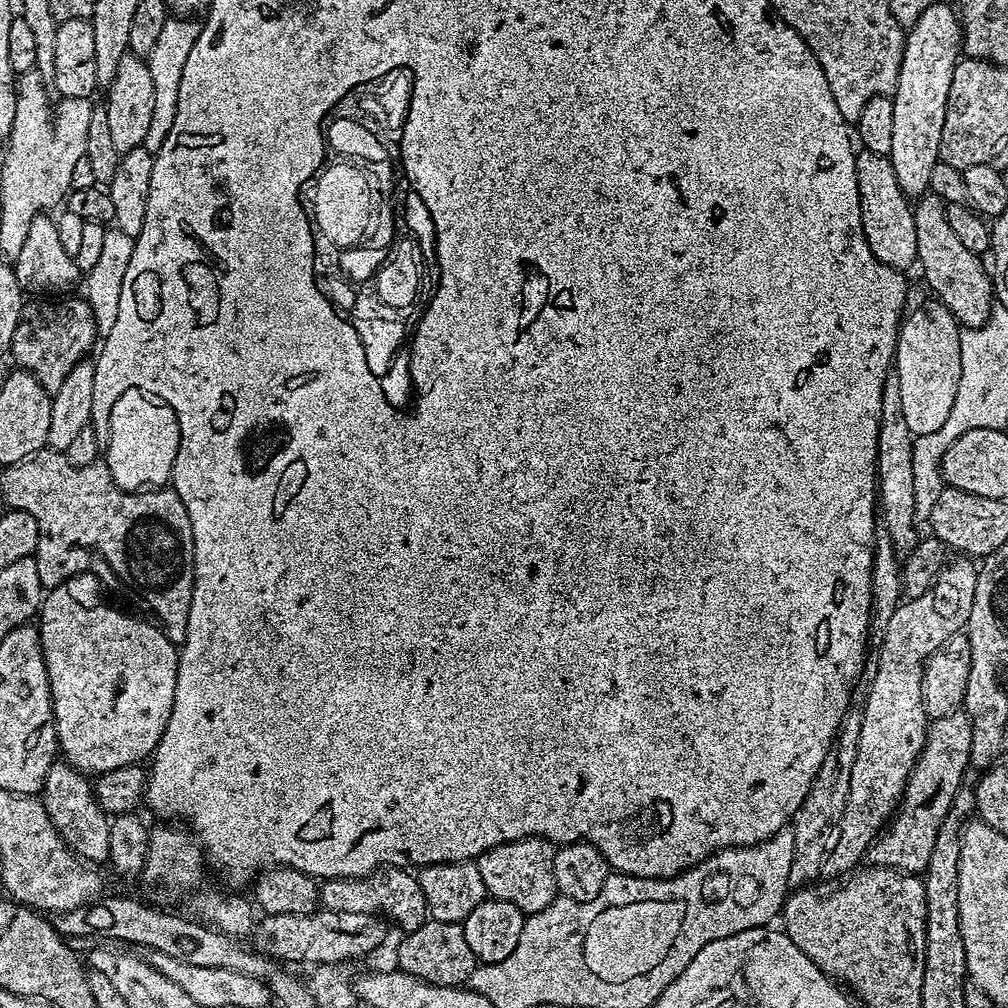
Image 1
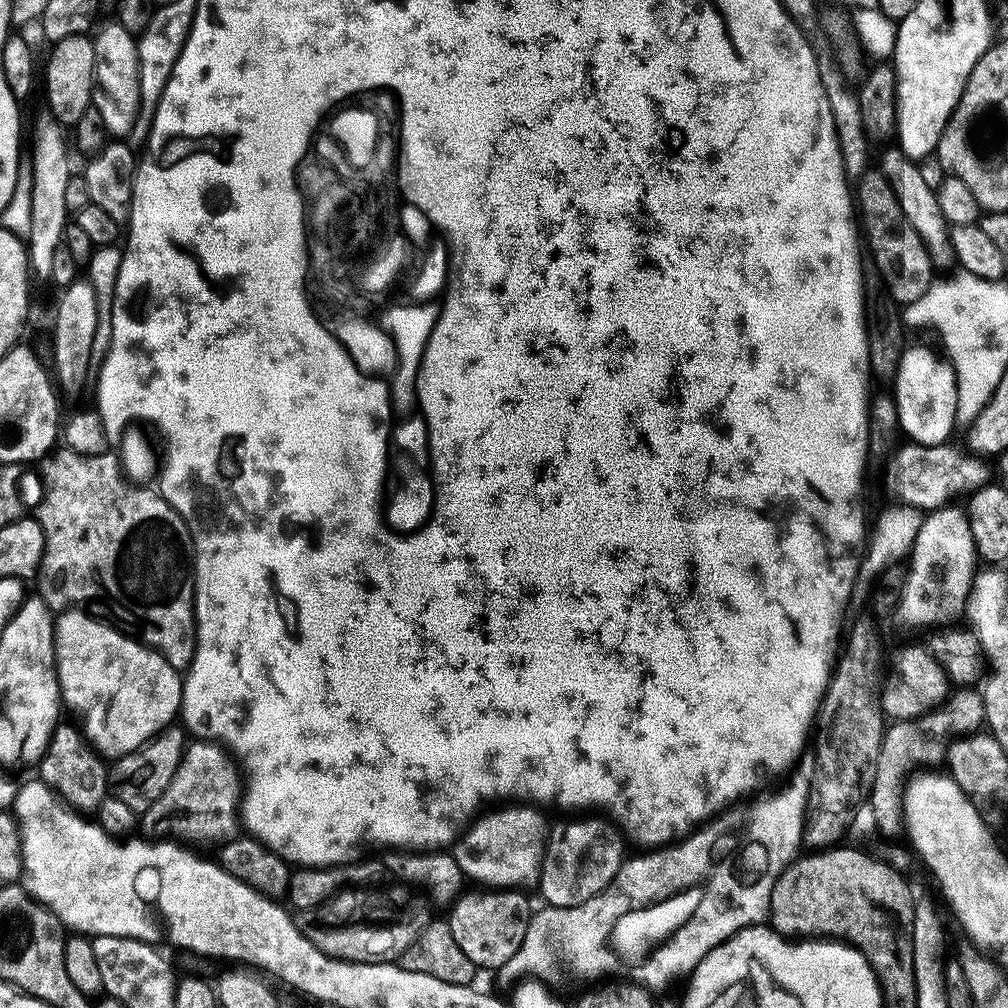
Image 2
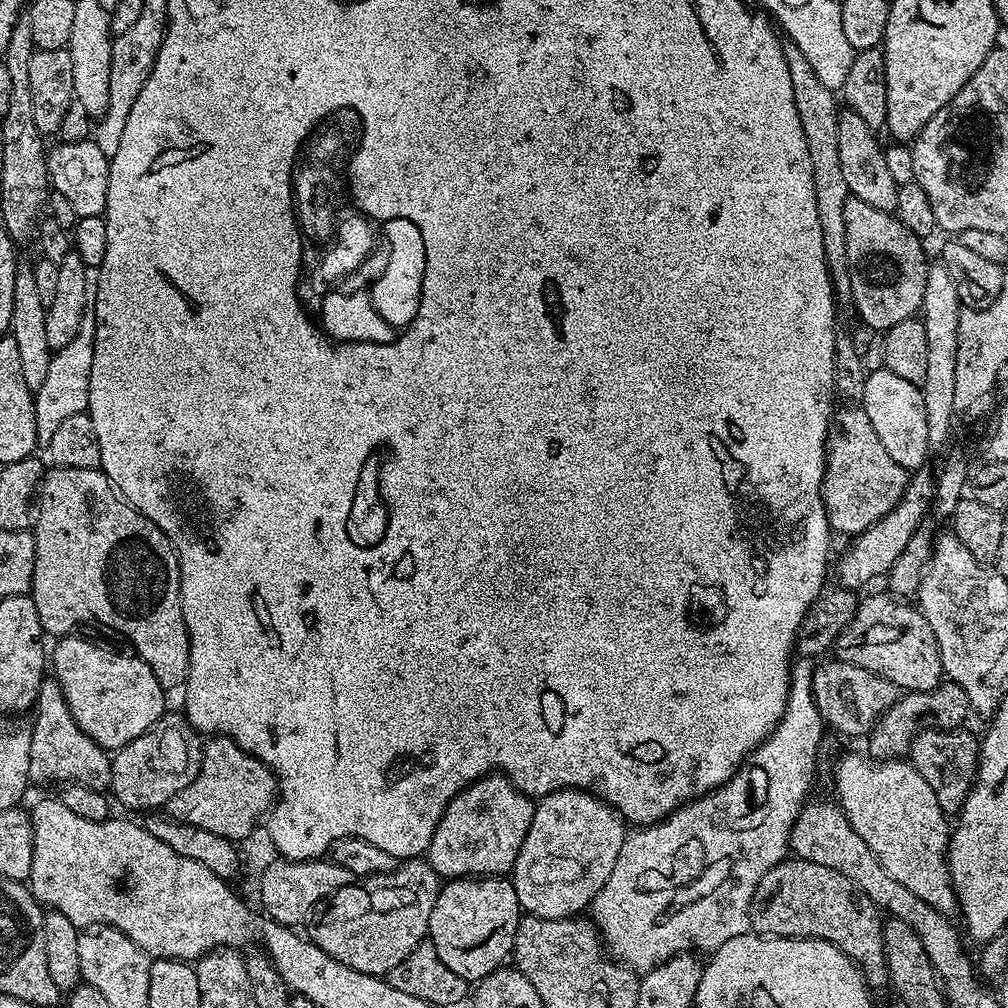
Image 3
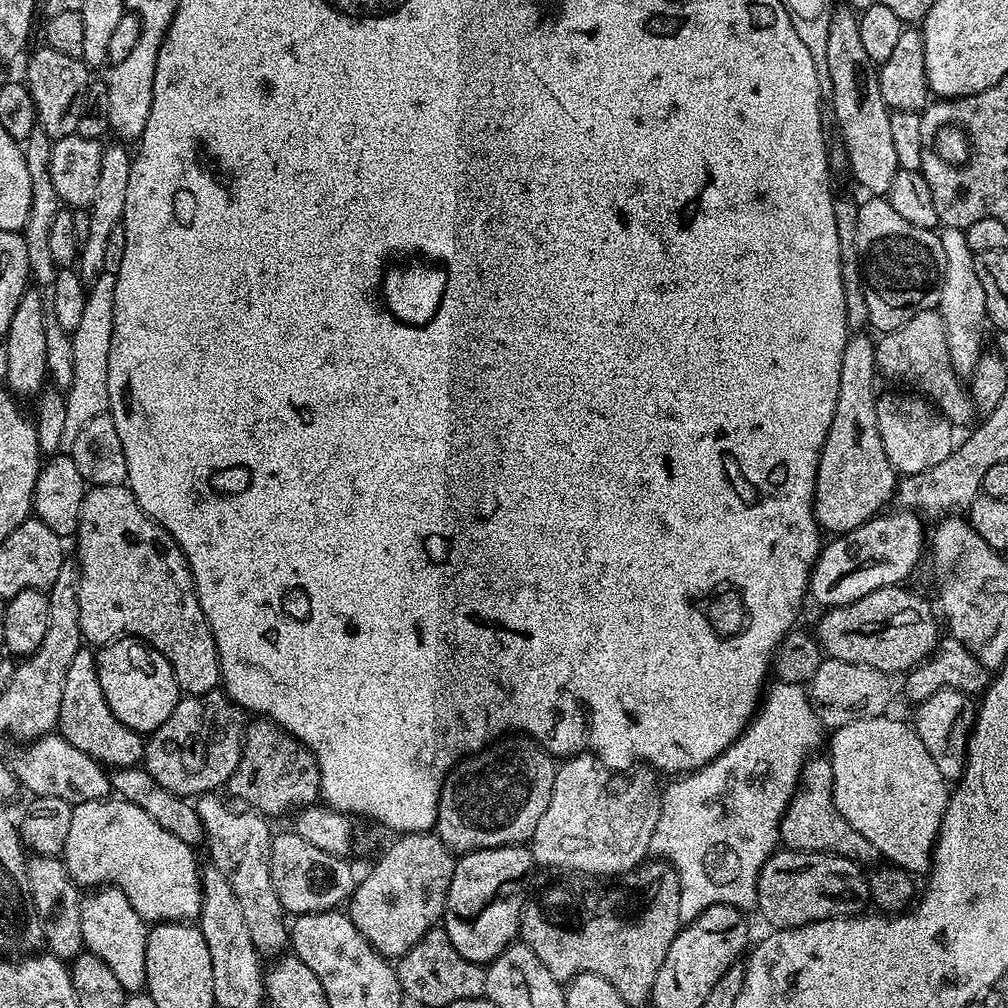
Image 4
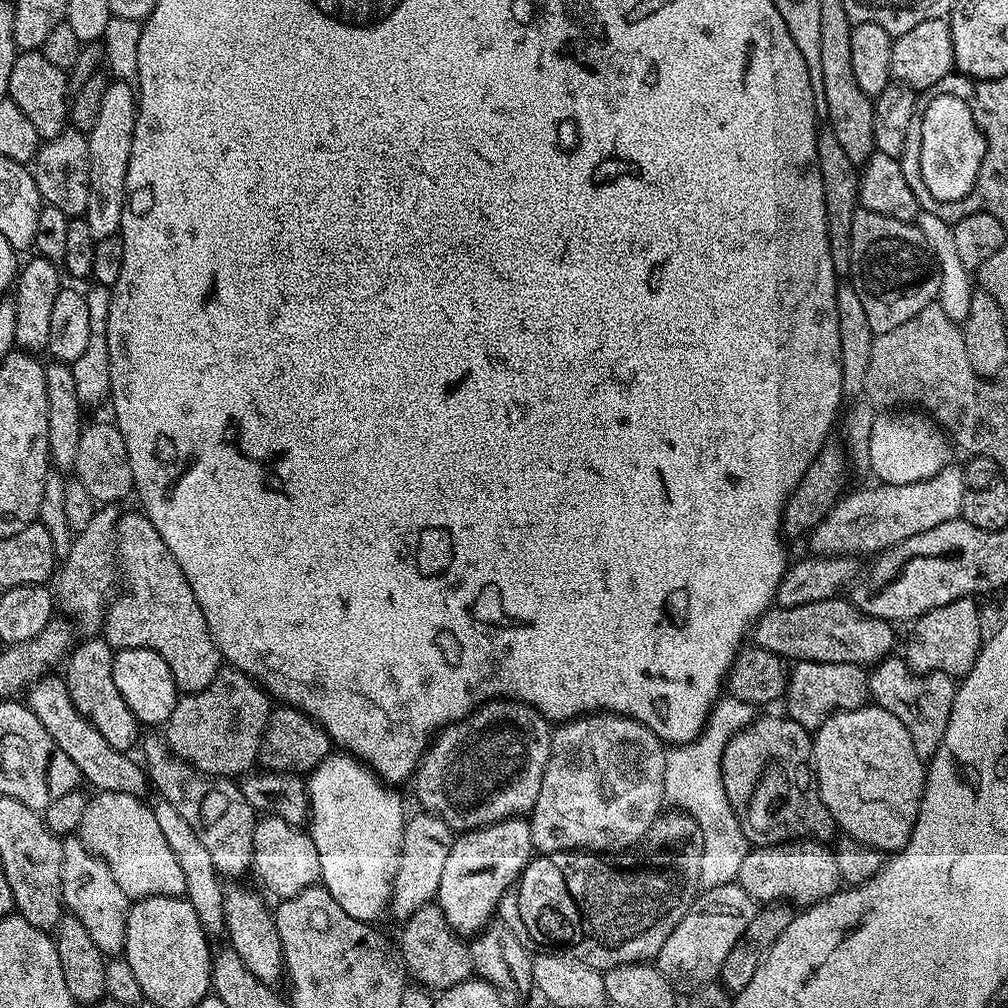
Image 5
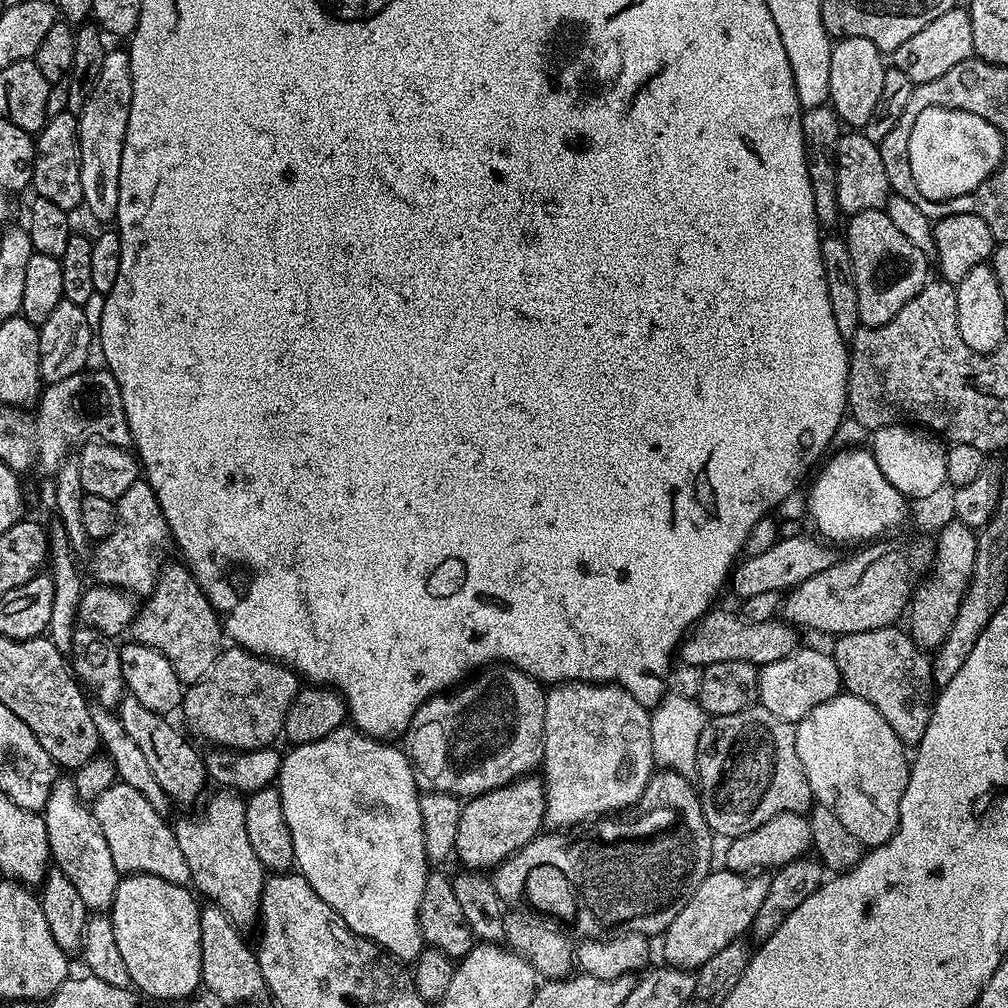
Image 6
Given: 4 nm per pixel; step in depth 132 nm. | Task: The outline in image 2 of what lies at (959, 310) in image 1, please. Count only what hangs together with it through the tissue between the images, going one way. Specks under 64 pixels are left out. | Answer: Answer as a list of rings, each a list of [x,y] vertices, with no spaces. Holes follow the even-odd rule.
[[[888,146],[884,152],[884,157],[878,163],[878,168],[884,173],[885,178],[891,181],[892,188],[896,192],[897,200],[900,203],[902,214],[910,222],[910,226],[918,234],[918,238],[924,244],[924,249],[933,269],[948,268],[957,263],[954,246],[951,244],[950,225],[942,214],[942,206],[937,190],[926,186],[925,179],[922,178],[917,161],[909,160],[899,147]]]

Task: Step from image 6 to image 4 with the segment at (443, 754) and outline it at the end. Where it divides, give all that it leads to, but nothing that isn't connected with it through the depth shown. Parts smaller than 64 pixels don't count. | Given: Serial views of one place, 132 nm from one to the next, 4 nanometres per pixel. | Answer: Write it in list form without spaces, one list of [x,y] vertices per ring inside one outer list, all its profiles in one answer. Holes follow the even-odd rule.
[[[523,734],[489,743],[459,760],[444,780],[435,835],[453,854],[531,841],[538,818],[550,806],[557,767],[557,761],[545,748]]]

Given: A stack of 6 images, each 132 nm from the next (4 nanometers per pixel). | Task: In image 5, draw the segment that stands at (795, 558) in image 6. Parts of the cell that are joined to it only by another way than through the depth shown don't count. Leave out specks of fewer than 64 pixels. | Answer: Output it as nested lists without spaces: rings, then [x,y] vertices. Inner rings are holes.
[[[959,463],[938,468],[928,474],[933,476],[925,475],[918,482],[885,482],[877,488],[864,488],[861,492],[852,493],[849,491],[837,500],[835,506],[822,518],[822,522],[811,529],[811,551],[818,556],[859,557],[860,552],[879,554],[906,538],[914,538],[914,534],[922,534],[922,530],[934,530],[934,526],[942,526],[942,522],[957,519],[964,496],[970,490],[964,469]]]

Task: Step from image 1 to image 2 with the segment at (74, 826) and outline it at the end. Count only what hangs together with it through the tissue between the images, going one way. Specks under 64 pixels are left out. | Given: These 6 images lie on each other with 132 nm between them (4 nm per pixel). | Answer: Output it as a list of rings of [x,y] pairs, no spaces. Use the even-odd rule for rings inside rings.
[[[64,723],[56,725],[52,741],[48,743],[44,757],[39,762],[38,776],[69,809],[80,814],[92,814],[103,803],[109,791],[108,768],[105,761],[89,746],[85,737],[77,729],[76,733],[70,725]]]

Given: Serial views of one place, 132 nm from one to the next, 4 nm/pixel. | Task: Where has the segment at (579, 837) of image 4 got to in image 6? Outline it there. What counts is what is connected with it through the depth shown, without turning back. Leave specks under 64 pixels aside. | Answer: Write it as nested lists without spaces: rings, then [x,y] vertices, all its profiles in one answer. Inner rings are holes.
[[[569,682],[547,689],[544,701],[544,828],[568,830],[575,824],[584,824],[607,812],[620,814],[642,798],[654,773],[652,743],[650,742],[651,711],[616,684],[581,684]]]

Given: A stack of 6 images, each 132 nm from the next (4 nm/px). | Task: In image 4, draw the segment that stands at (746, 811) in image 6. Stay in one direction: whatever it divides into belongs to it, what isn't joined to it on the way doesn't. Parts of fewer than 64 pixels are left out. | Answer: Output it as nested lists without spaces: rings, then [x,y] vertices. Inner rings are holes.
[[[820,755],[805,759],[796,793],[780,819],[780,844],[794,852],[829,852],[861,866],[875,865],[878,854],[874,846],[870,846],[870,842],[866,842],[866,838],[838,814],[832,797],[832,761],[827,755]]]

